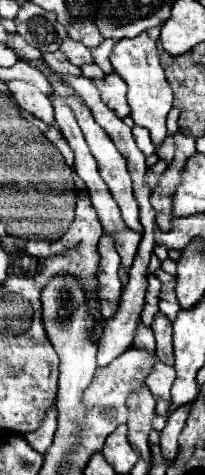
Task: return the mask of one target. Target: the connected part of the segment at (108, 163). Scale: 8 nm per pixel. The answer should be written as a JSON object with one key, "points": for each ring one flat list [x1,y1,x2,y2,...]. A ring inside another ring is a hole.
{"points":[[49,77,49,81,57,95,60,95,64,99,69,99,69,105,71,105,71,109,75,111,77,123,79,123,79,127,81,127,81,131,83,131,83,135,85,135,85,139,87,139,87,145,89,145,89,149,91,149,91,153,93,153,93,157,95,157,95,161,97,161,97,165,99,165,99,173,101,173,103,181,107,183,107,187,109,187,109,191,111,191,111,195,113,195,113,199,117,201,117,205,119,205,119,209,121,209,123,221,125,221,127,227,131,227,133,231,143,233,143,227,139,227,139,217,137,217,137,211,139,211,139,209,137,209,137,203,135,203,135,197,133,197,133,185,131,185,131,175,129,175,129,171,127,171,127,161,125,161,123,155,117,151,117,147,113,145,113,141,109,139,109,135,95,123,91,111,83,105,83,101,79,95,70,87,59,83,59,80,55,79,55,77]]}

